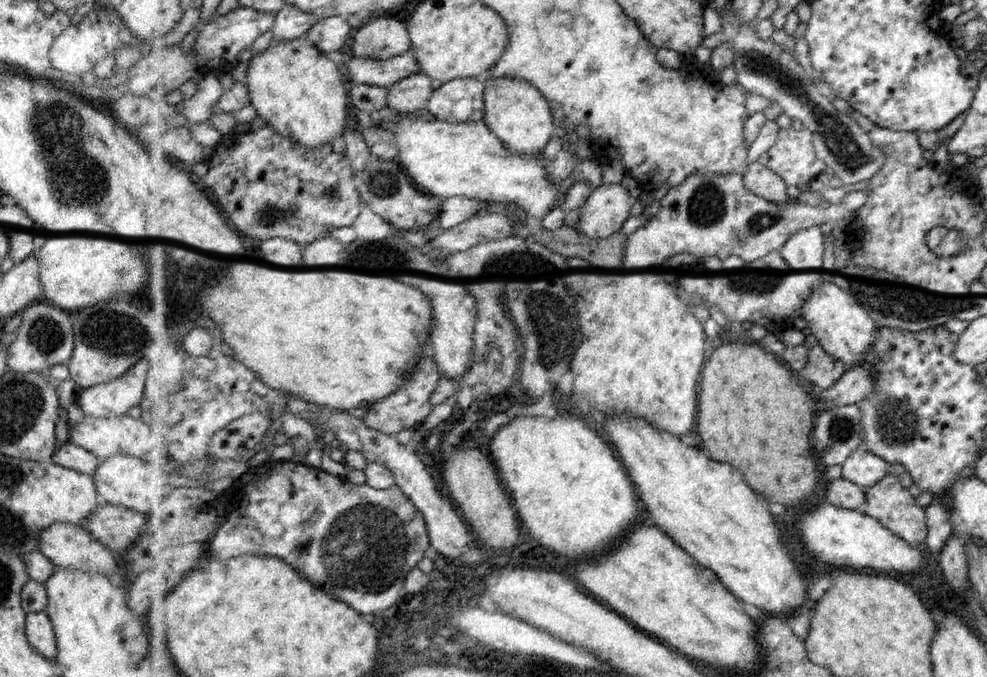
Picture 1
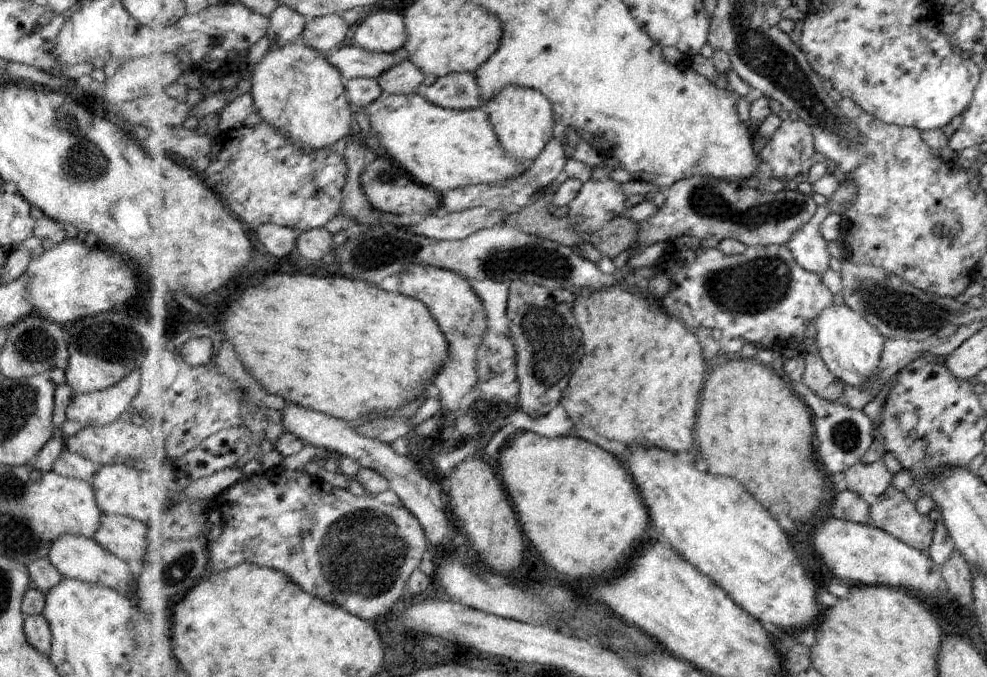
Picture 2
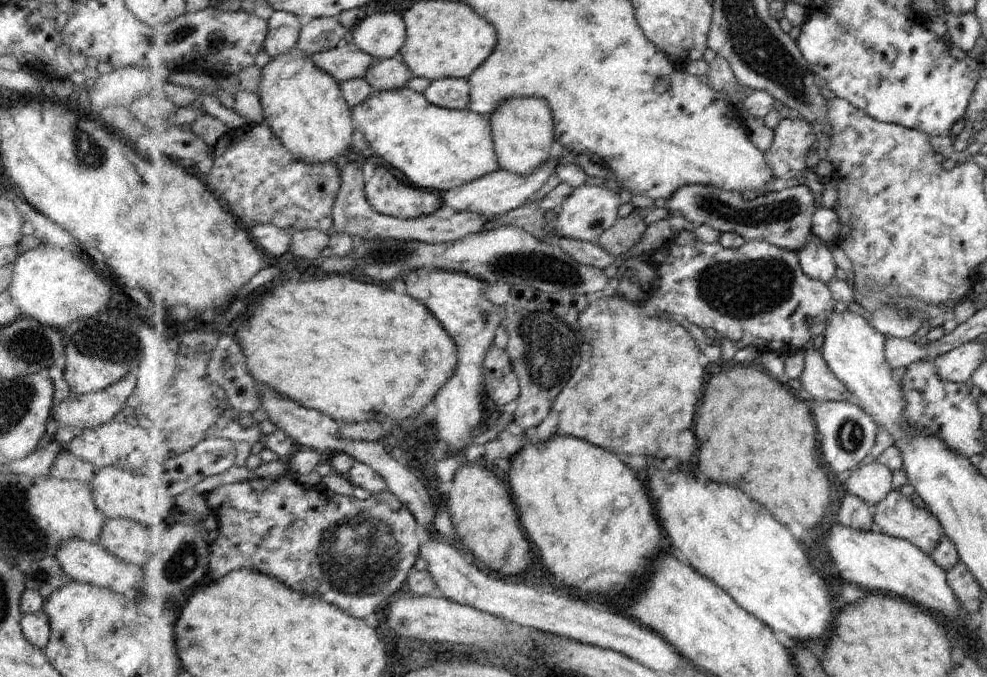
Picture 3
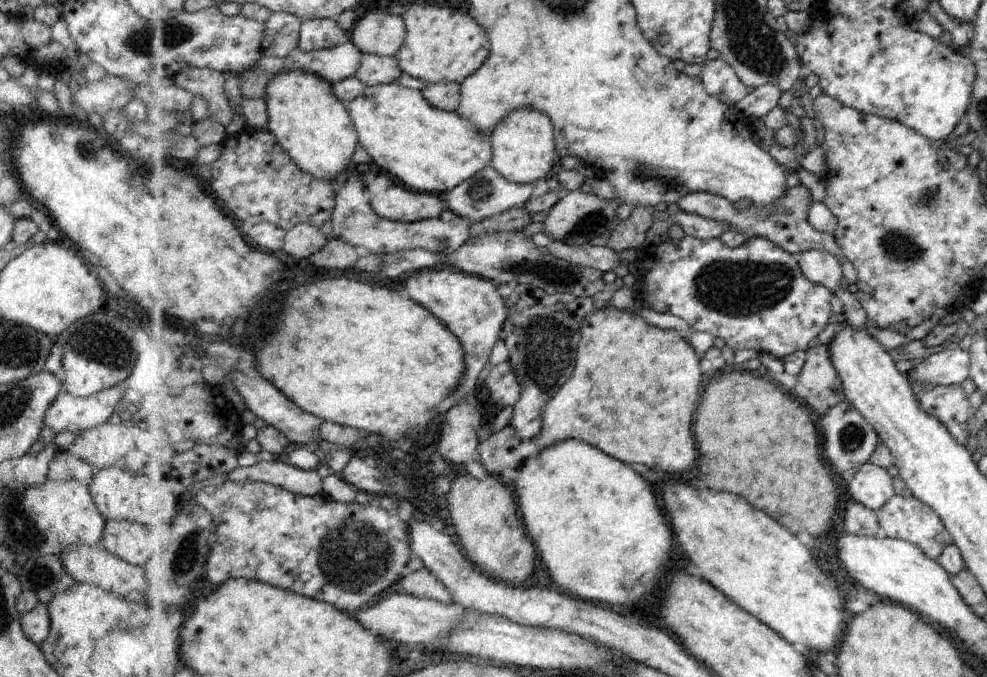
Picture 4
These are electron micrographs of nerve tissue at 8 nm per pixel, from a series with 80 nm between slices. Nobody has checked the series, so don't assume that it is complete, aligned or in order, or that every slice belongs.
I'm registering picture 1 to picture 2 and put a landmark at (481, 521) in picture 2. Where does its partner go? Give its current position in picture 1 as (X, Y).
(481, 514)

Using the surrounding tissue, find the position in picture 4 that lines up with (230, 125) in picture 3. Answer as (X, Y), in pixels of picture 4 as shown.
(230, 125)

